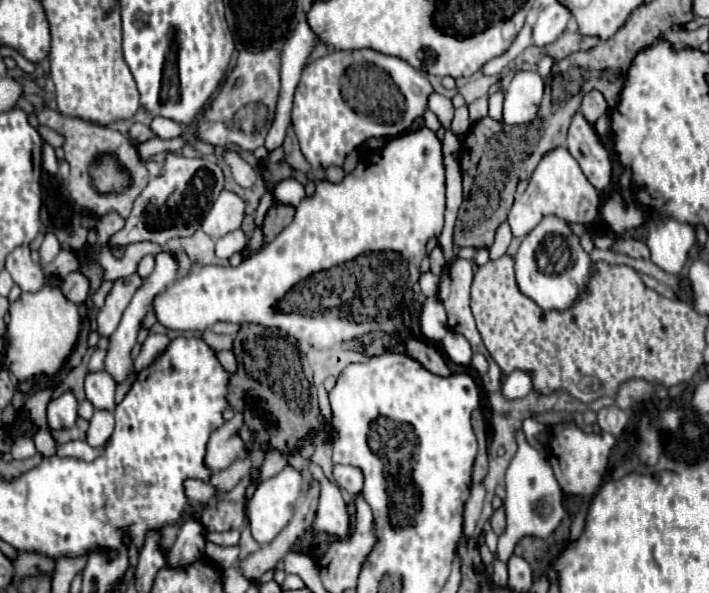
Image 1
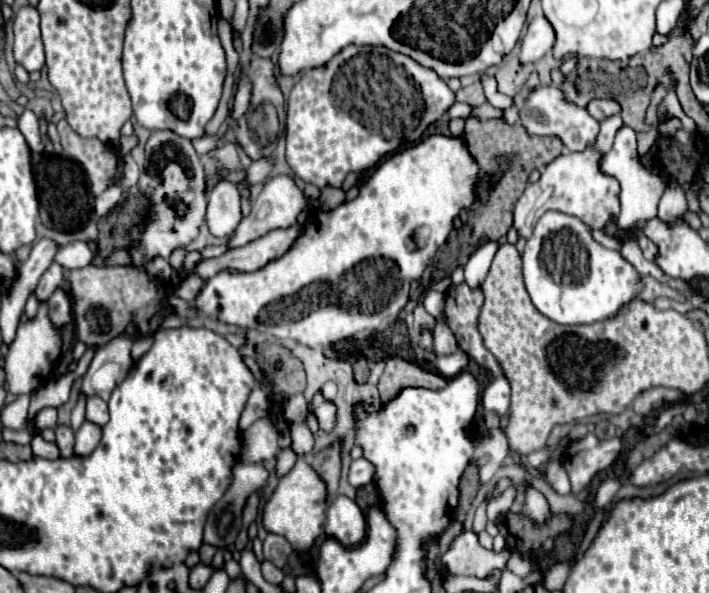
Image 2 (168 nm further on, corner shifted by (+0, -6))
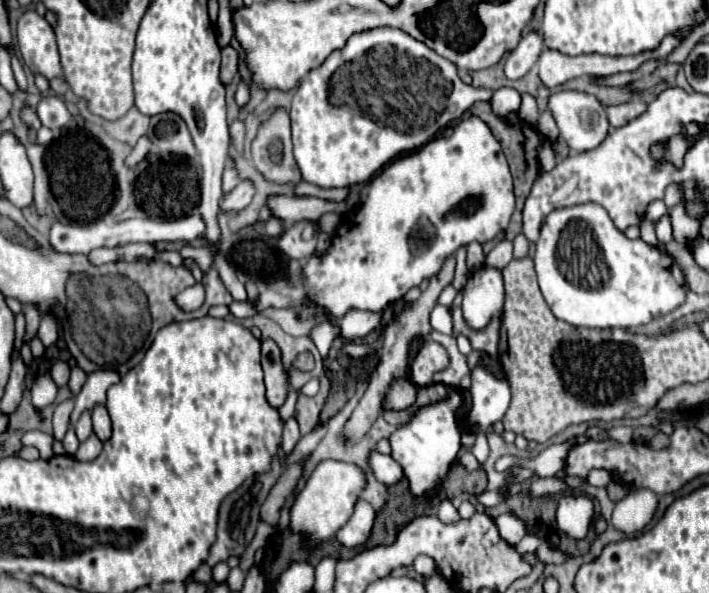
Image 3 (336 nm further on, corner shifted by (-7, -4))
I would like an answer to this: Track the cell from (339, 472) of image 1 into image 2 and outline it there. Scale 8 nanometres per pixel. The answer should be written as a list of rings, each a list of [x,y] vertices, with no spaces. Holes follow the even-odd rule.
[[[364,457],[354,459],[352,465],[350,465],[350,483],[354,487],[364,487],[372,479],[374,479],[374,465]]]

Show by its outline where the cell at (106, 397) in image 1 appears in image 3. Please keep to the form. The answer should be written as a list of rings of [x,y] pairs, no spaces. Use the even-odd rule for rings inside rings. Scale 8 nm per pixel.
[[[97,405],[93,409],[93,431],[95,435],[105,441],[109,439],[109,433],[111,433],[111,419],[109,419],[109,413],[107,413],[107,407],[105,405]]]

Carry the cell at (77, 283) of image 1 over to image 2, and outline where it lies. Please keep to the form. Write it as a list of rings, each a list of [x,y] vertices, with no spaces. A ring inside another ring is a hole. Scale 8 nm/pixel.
[[[62,289],[54,291],[54,295],[48,299],[48,307],[50,307],[50,321],[54,323],[54,327],[62,329],[66,323],[72,321],[72,313],[70,313],[70,297],[68,293],[64,293]]]

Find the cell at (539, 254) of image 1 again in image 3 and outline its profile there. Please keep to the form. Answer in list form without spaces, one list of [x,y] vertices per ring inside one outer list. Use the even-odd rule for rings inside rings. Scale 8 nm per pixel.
[[[573,205],[565,209],[555,209],[547,215],[541,237],[535,243],[535,271],[539,279],[539,289],[553,311],[561,321],[567,321],[575,327],[599,327],[599,329],[635,329],[649,323],[657,315],[673,311],[685,301],[687,285],[681,269],[657,247],[643,243],[641,239],[627,239],[611,221],[601,205]]]

